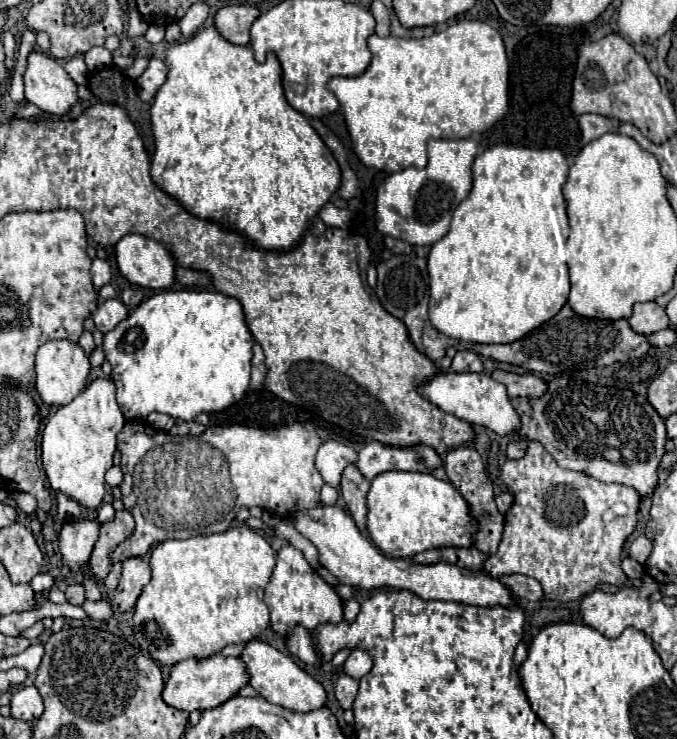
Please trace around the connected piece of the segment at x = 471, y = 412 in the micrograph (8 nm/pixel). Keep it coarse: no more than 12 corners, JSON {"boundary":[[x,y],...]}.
{"boundary":[[439,372],[419,392],[499,436],[519,432],[503,384]]}

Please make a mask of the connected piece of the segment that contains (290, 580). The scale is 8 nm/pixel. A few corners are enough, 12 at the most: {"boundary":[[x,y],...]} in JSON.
{"boundary":[[285,544],[265,588],[271,628],[343,622],[343,600]]}

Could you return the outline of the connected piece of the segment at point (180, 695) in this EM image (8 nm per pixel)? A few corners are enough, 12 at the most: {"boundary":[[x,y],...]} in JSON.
{"boundary":[[239,658],[171,666],[161,698],[185,712],[223,704],[247,684]]}

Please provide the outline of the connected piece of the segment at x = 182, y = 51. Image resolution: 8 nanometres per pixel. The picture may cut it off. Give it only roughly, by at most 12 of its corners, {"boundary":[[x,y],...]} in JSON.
{"boundary":[[169,44],[153,180],[289,250],[341,182],[283,68]]}

